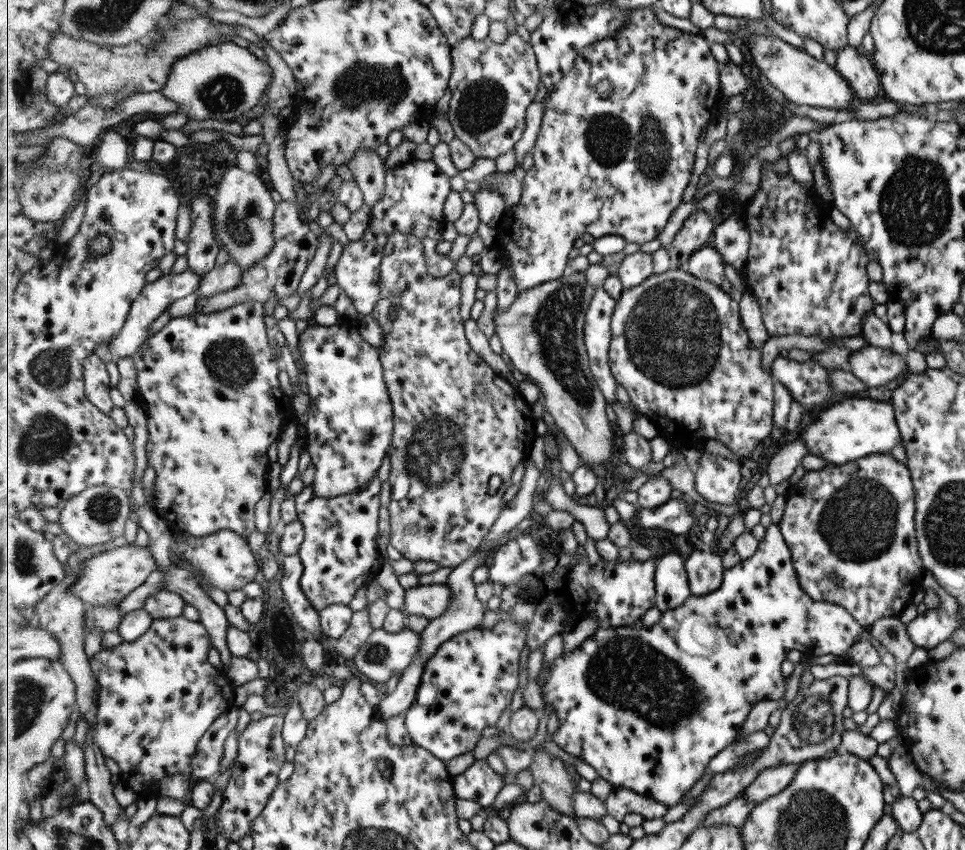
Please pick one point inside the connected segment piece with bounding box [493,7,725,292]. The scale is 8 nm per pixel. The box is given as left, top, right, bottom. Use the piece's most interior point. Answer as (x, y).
(615, 153)

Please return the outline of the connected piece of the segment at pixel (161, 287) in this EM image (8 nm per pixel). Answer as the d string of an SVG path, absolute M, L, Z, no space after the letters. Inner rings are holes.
M189 268L180 274L165 275L162 274L157 281L148 283L148 285L143 289L143 292L139 295L139 298L133 303L132 312L129 313L129 318L127 324L121 333L111 341L114 346L115 352L120 356L134 356L139 352L139 347L145 344L147 340L147 332L151 328L151 324L159 318L162 312L165 312L175 300L179 298L185 298L193 292L198 293L200 286L207 282L207 278L203 275L195 274L193 270Z

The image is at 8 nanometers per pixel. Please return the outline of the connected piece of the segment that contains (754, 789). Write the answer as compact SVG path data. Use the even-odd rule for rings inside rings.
M796 762L795 764L780 764L773 768L766 768L758 774L751 786L742 791L742 794L745 794L745 799L749 799L753 803L764 802L765 798L779 794L787 786L800 764L801 762Z

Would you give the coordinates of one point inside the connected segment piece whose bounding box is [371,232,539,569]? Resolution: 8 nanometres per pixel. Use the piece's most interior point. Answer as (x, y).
(457, 422)

